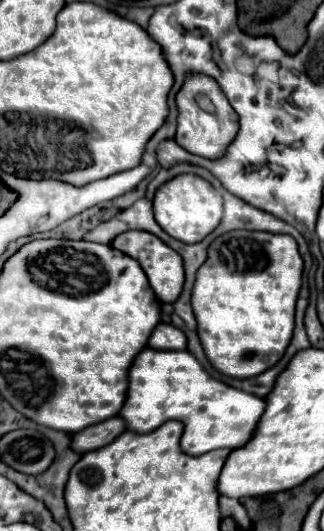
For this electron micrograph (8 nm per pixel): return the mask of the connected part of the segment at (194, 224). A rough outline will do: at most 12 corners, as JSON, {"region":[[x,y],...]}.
{"region":[[179,175],[153,199],[173,239],[199,243],[217,229],[223,197],[197,175]]}

